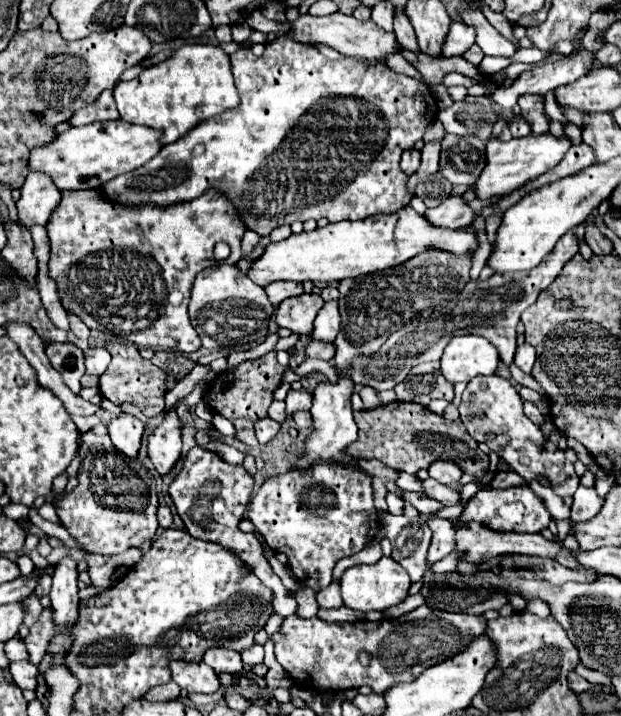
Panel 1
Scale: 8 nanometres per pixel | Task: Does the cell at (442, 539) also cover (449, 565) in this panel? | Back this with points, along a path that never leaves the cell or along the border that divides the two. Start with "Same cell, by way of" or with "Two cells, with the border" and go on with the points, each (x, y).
Two cells, with the border (428, 565), (433, 565), (434, 563), (441, 561), (443, 558), (446, 558), (449, 554), (455, 552)

